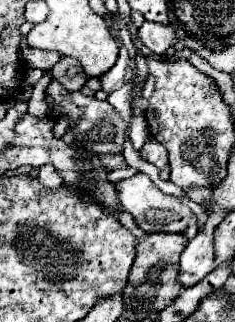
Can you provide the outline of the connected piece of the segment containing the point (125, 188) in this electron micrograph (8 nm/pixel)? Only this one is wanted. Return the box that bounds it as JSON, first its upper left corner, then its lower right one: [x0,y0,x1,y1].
[115,173,193,233]

